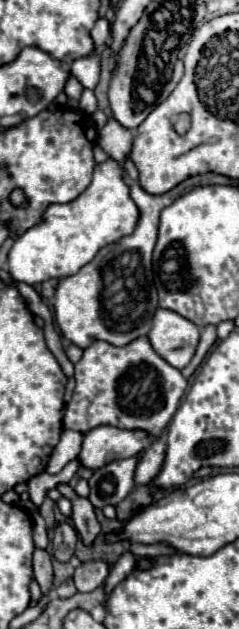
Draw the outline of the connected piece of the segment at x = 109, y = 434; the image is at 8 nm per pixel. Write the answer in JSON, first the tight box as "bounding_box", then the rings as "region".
{"bounding_box":[77,426,149,470],"region":[[[99,426],[85,434],[83,448],[77,456],[83,468],[99,470],[105,464],[139,454],[149,446],[145,432],[121,430],[113,426]]]}

